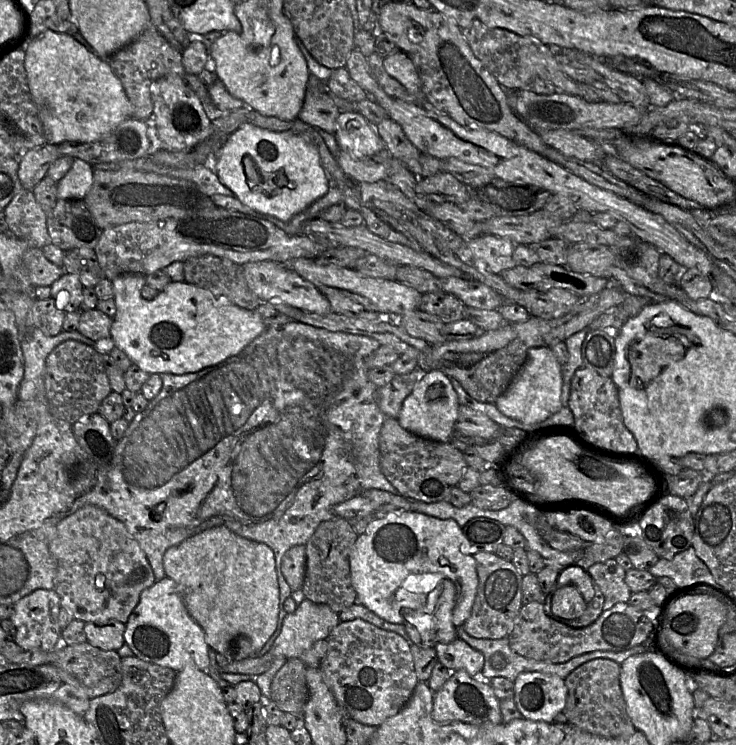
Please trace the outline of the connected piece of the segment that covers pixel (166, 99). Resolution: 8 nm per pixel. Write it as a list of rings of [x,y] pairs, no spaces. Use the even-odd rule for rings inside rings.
[[[163,77],[151,85],[152,118],[163,147],[169,151],[186,151],[212,134],[211,121],[204,107],[182,77]]]

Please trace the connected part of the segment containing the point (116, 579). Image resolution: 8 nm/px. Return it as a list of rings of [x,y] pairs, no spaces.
[[[94,505],[83,506],[58,523],[49,551],[57,565],[53,590],[60,598],[61,607],[68,610],[74,619],[85,623],[110,619],[127,623],[142,591],[156,581],[144,551],[125,525]]]

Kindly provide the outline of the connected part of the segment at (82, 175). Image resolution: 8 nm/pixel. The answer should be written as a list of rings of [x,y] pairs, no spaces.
[[[74,159],[70,170],[57,182],[57,199],[83,200],[93,184],[94,167]]]

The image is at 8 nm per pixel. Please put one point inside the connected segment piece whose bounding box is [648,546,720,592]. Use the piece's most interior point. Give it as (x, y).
(686, 570)

